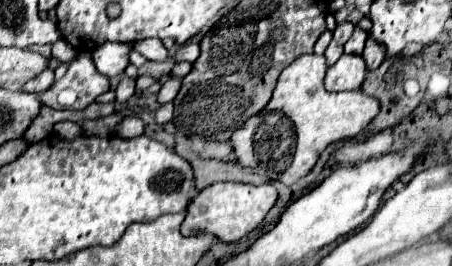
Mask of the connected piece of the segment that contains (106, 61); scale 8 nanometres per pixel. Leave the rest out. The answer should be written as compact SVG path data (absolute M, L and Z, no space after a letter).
M105 42L105 46L99 46L97 50L93 50L93 62L103 76L115 78L125 72L129 64L129 50L131 50L129 46Z

